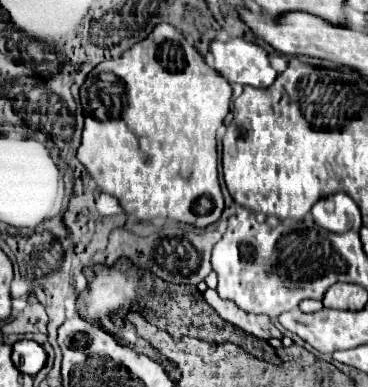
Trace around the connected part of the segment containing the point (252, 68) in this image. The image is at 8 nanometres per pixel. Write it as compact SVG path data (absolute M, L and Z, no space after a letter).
M244 39L212 41L210 51L214 55L214 69L220 71L230 83L270 87L276 79L266 51L260 45Z

